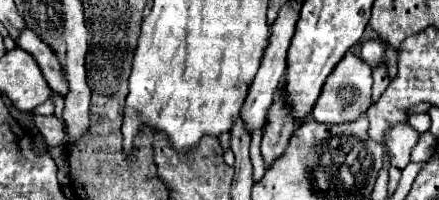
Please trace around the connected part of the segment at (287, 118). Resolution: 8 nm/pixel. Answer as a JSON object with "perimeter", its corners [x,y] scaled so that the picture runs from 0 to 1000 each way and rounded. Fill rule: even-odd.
{"perimeter":[[[640,460],[640,480],[613,540],[613,620],[604,640],[599,710],[595,710],[595,770],[604,800],[604,840],[613,840],[622,800],[645,780],[667,660],[672,660],[672,600],[663,590],[658,540],[649,520],[649,470]]]}

